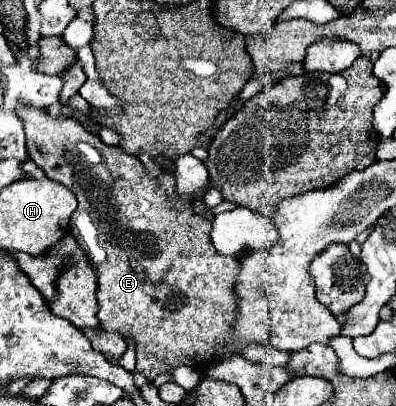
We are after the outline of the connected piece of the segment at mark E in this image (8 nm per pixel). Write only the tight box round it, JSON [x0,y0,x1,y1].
[16,105,240,381]

